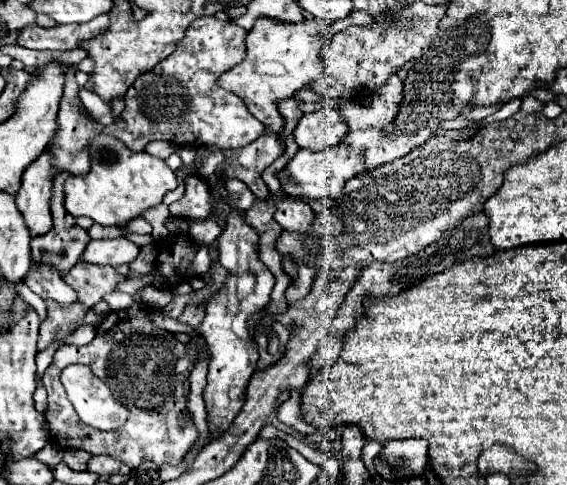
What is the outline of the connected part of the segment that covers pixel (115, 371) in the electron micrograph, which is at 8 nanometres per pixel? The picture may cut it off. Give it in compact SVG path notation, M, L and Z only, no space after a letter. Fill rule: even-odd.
M140 291L134 295L134 305L122 313L118 321L115 312L111 312L98 329L94 341L88 345L62 345L54 361L48 365L42 383L48 391L48 407L44 417L50 423L50 441L60 449L82 449L92 455L110 455L116 457L128 469L138 469L144 461L156 465L180 465L188 449L198 437L194 425L180 427L180 417L186 415L188 391L190 391L190 371L194 367L192 359L186 355L186 349L170 333L154 329L148 319L148 305L140 301ZM68 365L88 365L94 375L104 379L110 385L112 393L128 407L128 423L116 431L96 431L84 427L80 417L74 411L68 411L68 397L60 381L60 373Z

